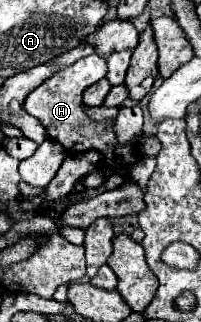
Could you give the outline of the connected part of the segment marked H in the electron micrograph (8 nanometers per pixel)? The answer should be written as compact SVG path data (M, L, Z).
M86 56L86 58L80 58L78 62L74 62L72 66L52 74L46 82L42 82L42 86L38 86L36 90L32 90L28 96L26 96L26 102L24 102L24 108L28 114L36 116L48 136L52 140L56 140L58 144L62 144L66 150L74 150L74 152L86 152L86 150L98 150L104 154L104 162L102 166L106 168L120 168L120 166L128 166L128 164L134 164L136 158L138 158L138 144L126 144L124 148L118 146L116 142L116 136L114 136L114 130L112 130L112 124L114 122L94 122L90 120L84 112L82 112L82 90L98 80L102 80L106 76L106 58L102 56Z

